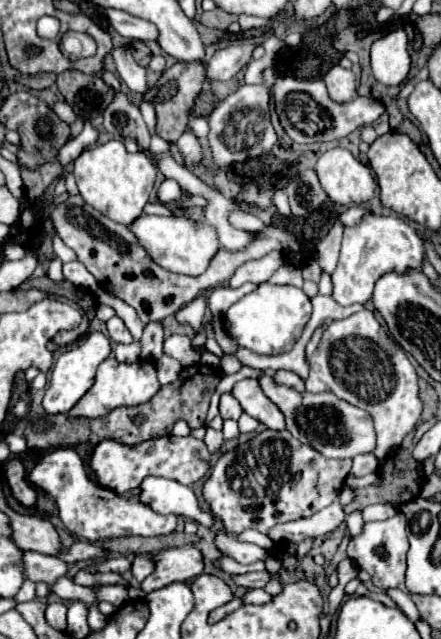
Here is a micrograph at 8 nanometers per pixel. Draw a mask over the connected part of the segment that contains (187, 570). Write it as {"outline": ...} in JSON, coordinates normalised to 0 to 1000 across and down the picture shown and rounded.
{"outline":[[[417,853],[404,859],[376,859],[376,862],[363,862],[349,869],[354,869],[349,897],[336,900],[313,915],[327,928],[345,928],[385,912],[431,909],[431,906],[458,900],[458,890],[463,890],[458,865],[435,853]]]}

